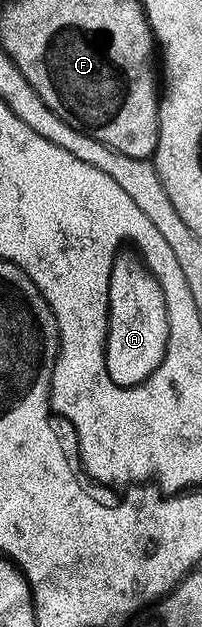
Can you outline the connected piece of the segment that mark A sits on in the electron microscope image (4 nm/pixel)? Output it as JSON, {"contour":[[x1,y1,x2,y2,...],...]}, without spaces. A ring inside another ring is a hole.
{"contour":[[116,255,109,278,108,334,104,348,108,375,114,382,131,384,139,376,147,376,163,352,163,336,167,336,167,324,163,324,163,300,159,300,159,286,151,271,143,265,138,255]]}

